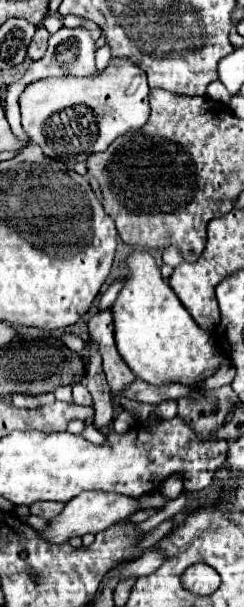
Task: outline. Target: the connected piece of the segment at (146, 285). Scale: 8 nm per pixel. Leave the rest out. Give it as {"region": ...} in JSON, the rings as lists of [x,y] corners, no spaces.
{"region":[[[139,251],[127,259],[127,283],[111,311],[121,357],[139,379],[151,385],[181,383],[191,387],[197,381],[203,383],[227,357],[217,339],[195,323],[175,291],[163,281],[159,267],[149,253]]]}

